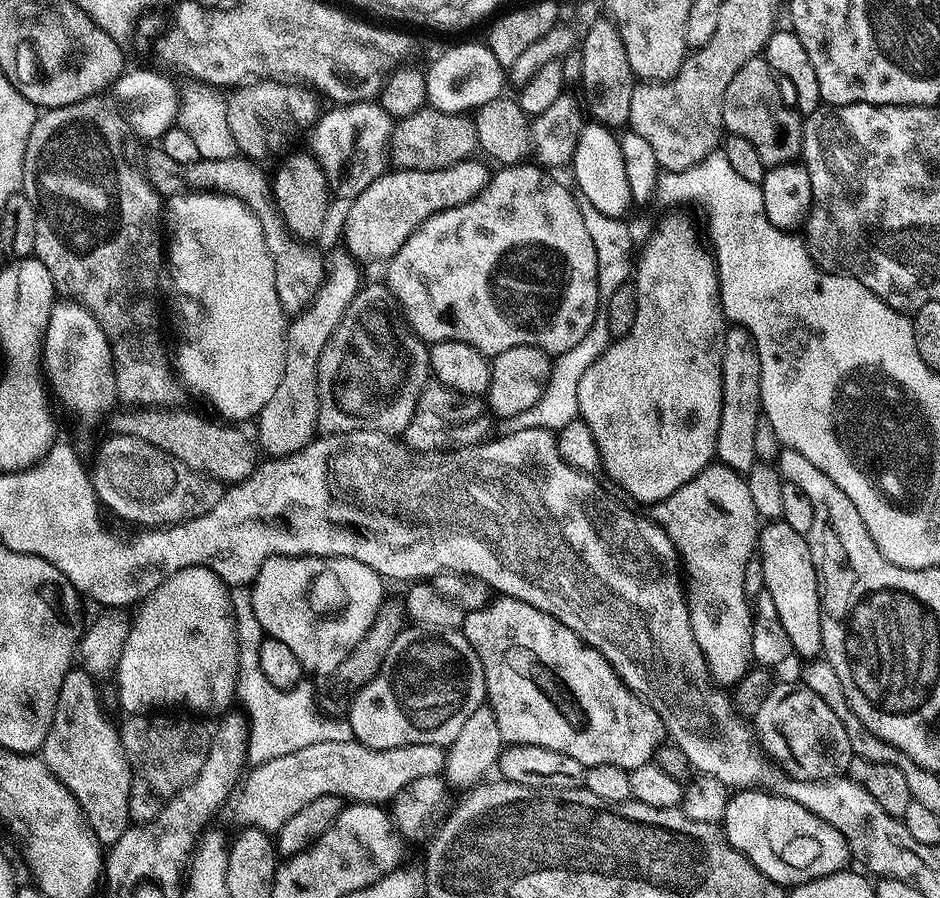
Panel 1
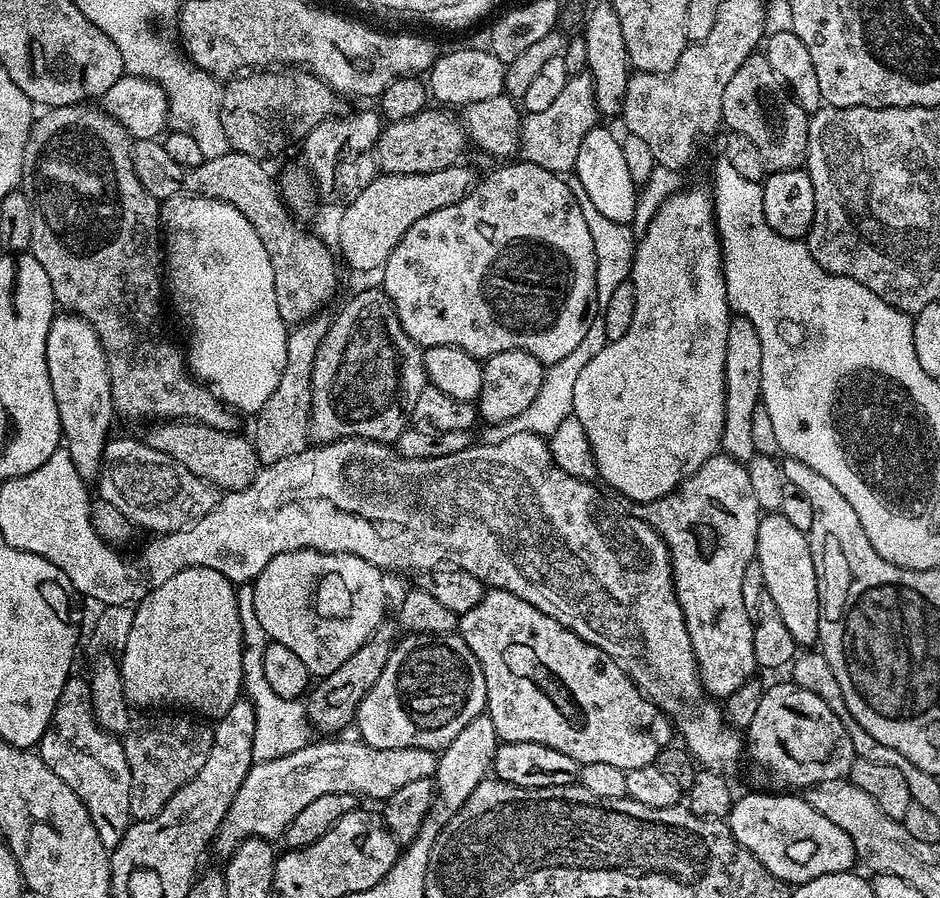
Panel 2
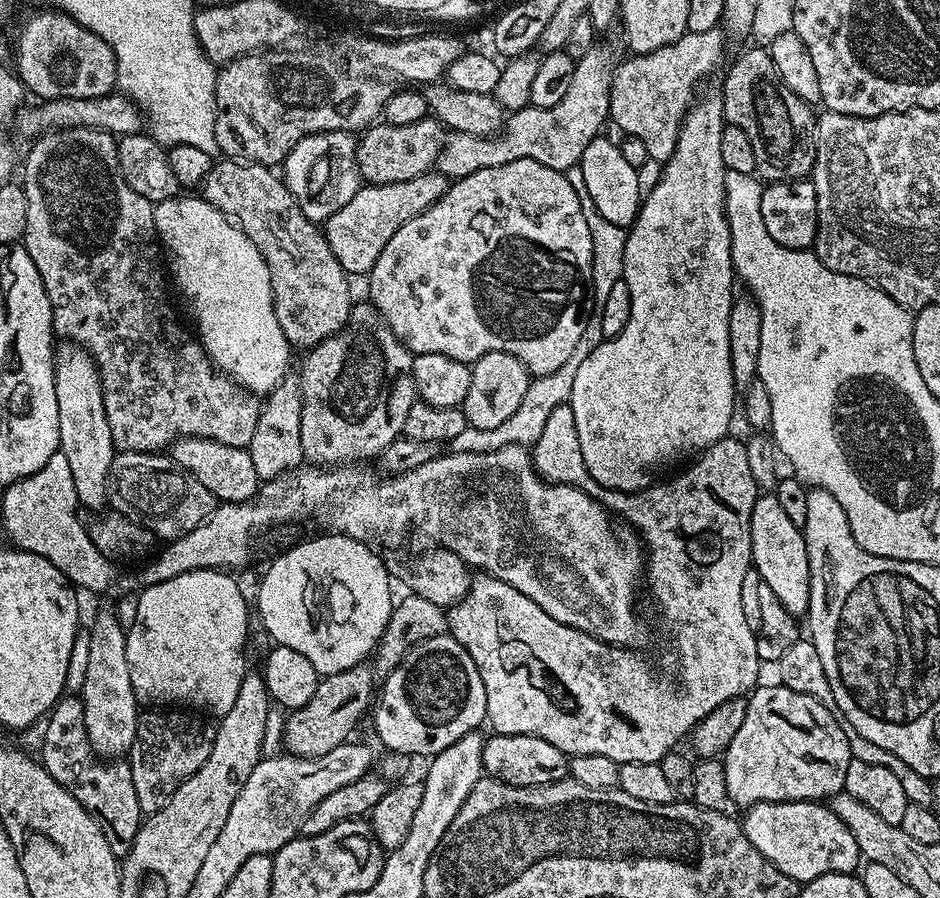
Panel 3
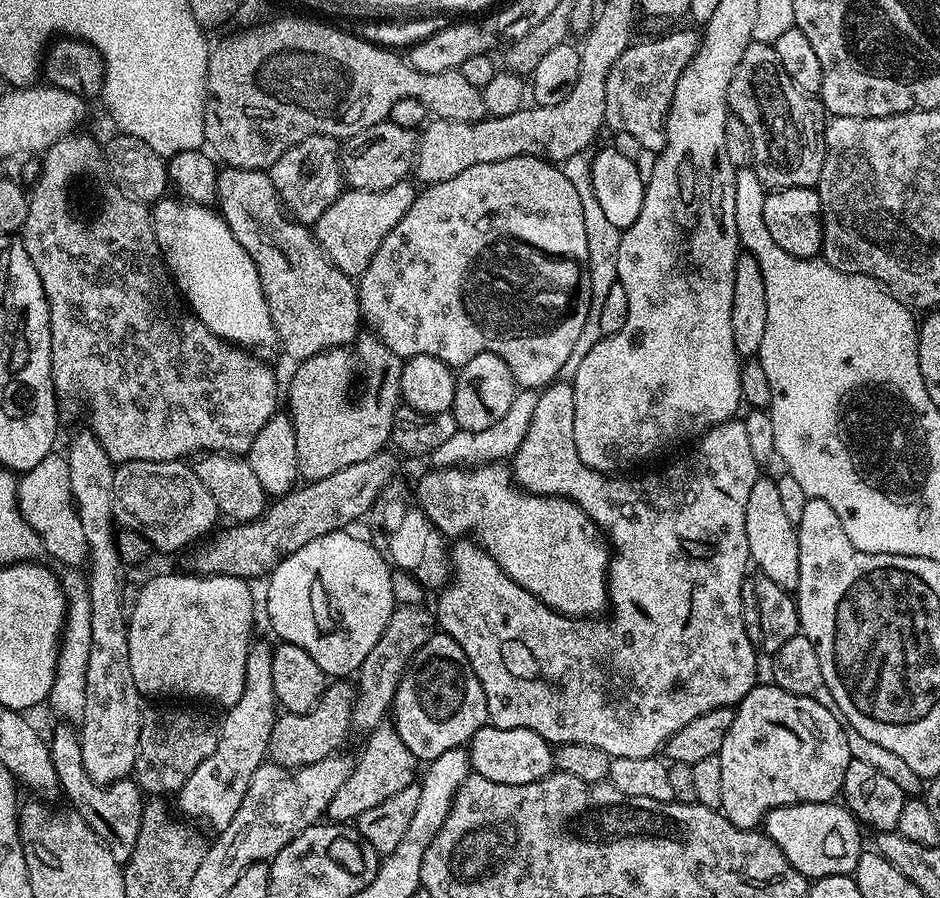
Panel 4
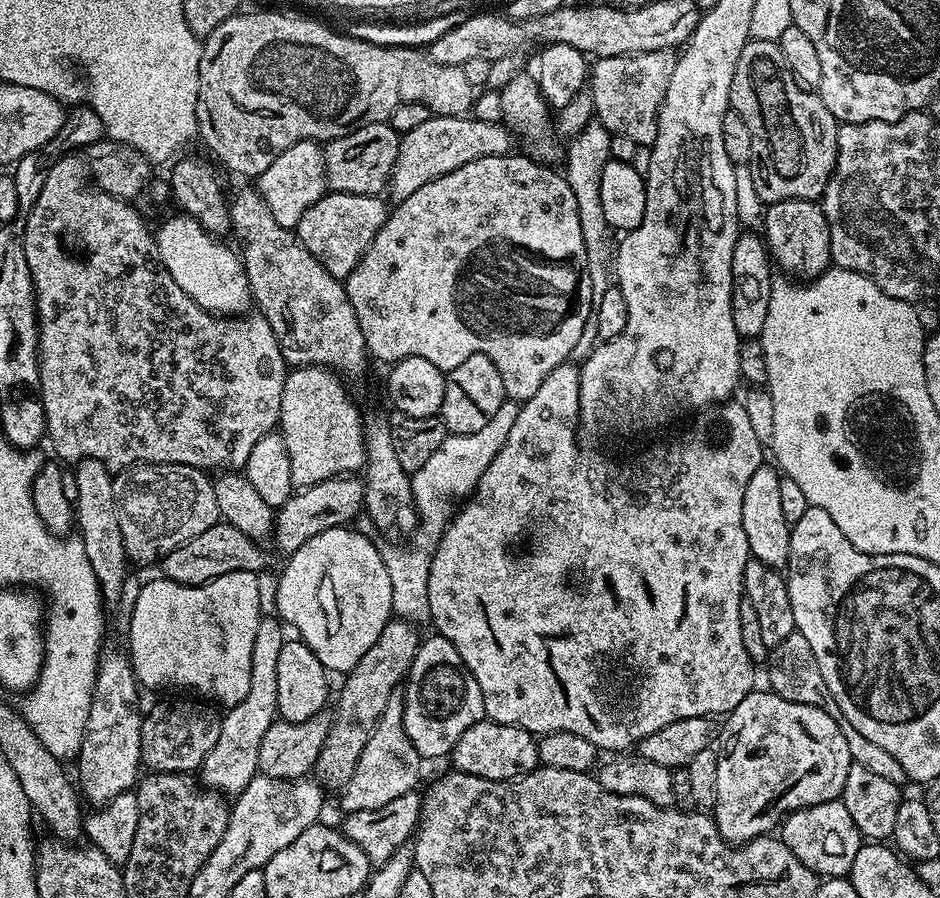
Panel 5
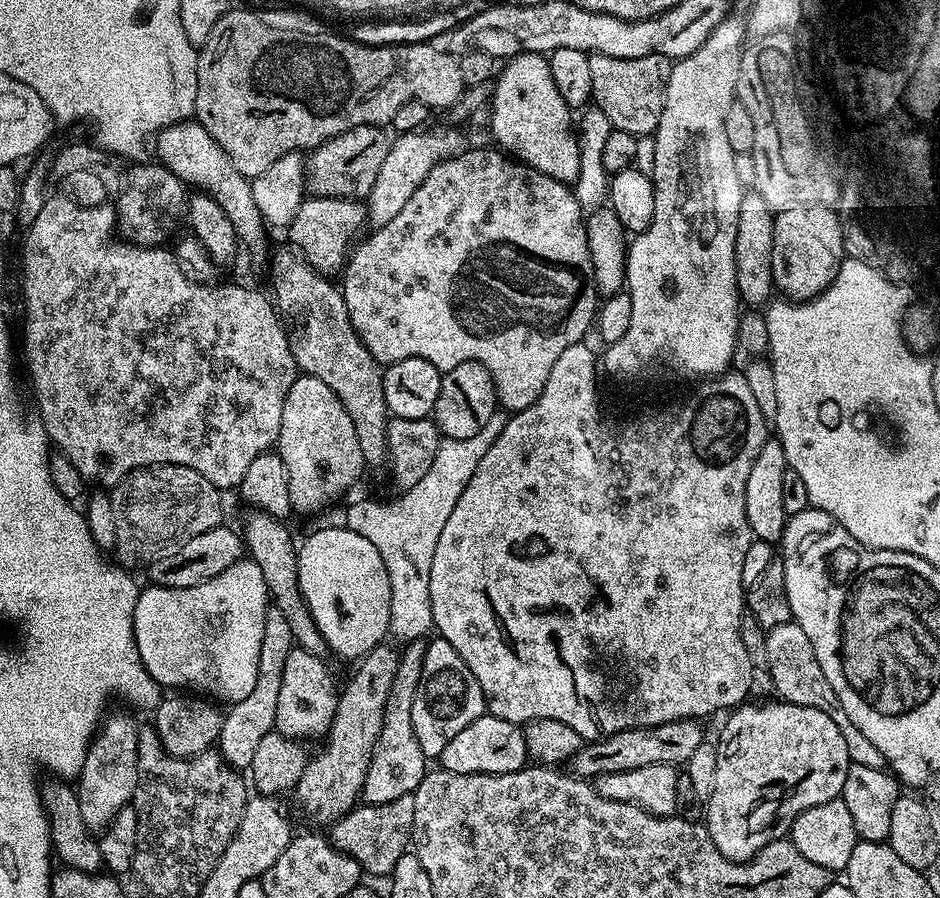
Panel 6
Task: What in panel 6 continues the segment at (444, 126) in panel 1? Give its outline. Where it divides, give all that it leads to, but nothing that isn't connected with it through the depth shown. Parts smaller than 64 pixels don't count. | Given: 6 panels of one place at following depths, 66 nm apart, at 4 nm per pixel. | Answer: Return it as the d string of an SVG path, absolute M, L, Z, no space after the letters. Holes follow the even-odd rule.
M374 124L358 126L330 138L325 144L311 149L306 160L306 188L312 196L355 200L366 198L378 178L382 158L388 153L389 137L384 137Z

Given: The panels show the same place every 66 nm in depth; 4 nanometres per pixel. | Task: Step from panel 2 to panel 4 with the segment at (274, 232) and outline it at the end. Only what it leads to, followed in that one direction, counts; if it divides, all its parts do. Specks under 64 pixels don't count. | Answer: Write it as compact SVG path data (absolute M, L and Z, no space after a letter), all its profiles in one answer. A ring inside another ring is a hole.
M221 167L216 178L216 204L220 217L230 226L234 238L242 242L242 250L250 254L258 270L262 294L266 298L266 306L274 322L278 348L281 348L292 362L299 362L331 348L351 345L357 339L355 336L359 334L360 328L362 329L357 285L353 277L342 274L342 270L338 270L338 266L330 262L328 255L320 249L315 235L299 220L289 215L276 192L271 175L258 168Z

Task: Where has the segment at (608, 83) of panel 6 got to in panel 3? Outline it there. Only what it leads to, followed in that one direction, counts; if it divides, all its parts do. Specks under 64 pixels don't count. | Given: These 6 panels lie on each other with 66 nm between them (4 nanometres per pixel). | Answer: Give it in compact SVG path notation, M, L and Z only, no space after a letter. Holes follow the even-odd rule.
M720 28L705 32L685 32L680 40L645 56L629 55L615 65L610 86L608 114L624 136L633 136L646 146L649 161L663 162L674 154L680 124L694 103L696 83L716 68L724 52L725 33Z

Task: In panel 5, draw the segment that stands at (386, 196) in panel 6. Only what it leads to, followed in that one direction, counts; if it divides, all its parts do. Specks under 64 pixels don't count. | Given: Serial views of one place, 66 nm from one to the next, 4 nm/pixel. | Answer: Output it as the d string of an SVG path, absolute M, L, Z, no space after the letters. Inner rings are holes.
M429 115L428 120L422 122L422 126L405 132L400 137L398 158L390 181L393 201L399 202L410 198L410 194L426 186L426 182L442 178L442 174L450 174L450 170L458 170L458 166L474 162L474 158L509 155L513 151L512 140L514 141L513 133L503 123L487 124L471 115Z

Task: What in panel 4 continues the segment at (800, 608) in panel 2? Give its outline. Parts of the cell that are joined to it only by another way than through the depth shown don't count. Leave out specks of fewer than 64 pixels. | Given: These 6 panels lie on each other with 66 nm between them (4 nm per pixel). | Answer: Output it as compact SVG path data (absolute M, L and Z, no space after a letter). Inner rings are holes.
M761 478L754 482L746 502L746 542L753 565L759 575L778 582L778 586L792 590L798 582L798 534L796 525L786 518L775 479Z

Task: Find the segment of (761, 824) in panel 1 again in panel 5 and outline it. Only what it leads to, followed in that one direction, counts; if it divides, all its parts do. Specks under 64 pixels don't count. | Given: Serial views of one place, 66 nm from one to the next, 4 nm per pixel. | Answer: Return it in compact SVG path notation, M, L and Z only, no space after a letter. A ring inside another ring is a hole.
M843 799L827 800L788 813L779 825L778 836L798 862L810 866L821 878L847 877L854 866L854 854L858 854L862 843L858 826L854 826L854 818L850 818Z

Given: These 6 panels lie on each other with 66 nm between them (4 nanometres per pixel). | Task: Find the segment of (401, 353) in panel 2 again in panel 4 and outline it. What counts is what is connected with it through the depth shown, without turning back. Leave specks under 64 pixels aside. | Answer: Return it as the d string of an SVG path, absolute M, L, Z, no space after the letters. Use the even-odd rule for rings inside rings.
M375 338L369 340L369 344L357 343L355 347L345 346L319 352L293 367L296 369L288 384L286 412L292 418L298 466L305 481L321 480L330 474L338 474L338 470L346 470L346 466L354 466L354 462L366 462L366 458L385 451L389 443L396 409L402 404L400 383L404 366L402 358L394 354L394 350Z

